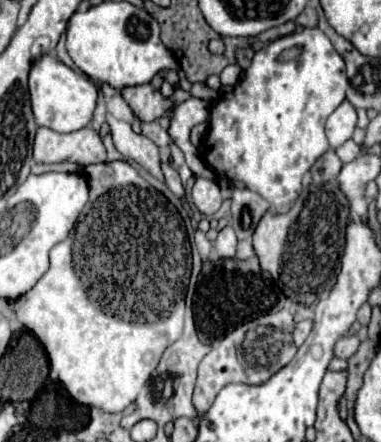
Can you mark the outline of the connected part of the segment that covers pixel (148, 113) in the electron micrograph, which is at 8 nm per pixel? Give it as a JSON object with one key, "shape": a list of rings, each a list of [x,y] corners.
{"shape":[[[149,83],[137,85],[137,87],[127,87],[127,89],[123,89],[121,95],[141,121],[155,121],[163,115],[173,117],[173,109],[177,105],[181,105],[185,99],[189,99],[189,93],[183,91],[181,87],[175,89],[171,97],[163,97],[161,91],[153,89]]]}

